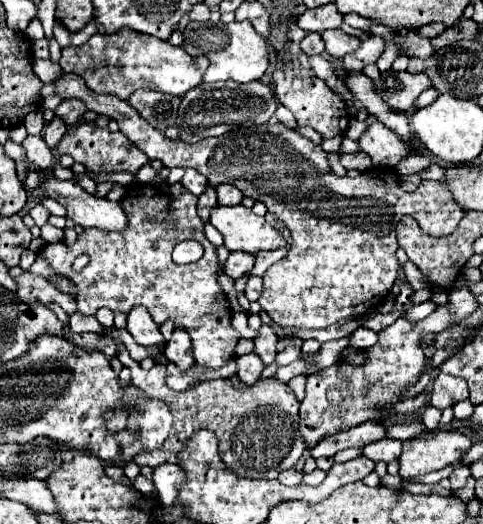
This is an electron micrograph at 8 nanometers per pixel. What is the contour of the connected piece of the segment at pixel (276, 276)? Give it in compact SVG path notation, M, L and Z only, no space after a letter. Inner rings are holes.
M61 74L57 80L51 82L55 86L55 94L61 98L79 98L85 106L97 114L105 114L119 122L119 130L127 134L127 138L143 150L151 160L161 160L167 168L195 168L207 180L217 186L221 182L231 182L237 186L243 196L259 200L267 206L269 212L281 220L291 232L291 246L287 256L275 262L263 276L263 292L257 300L261 308L271 316L273 322L281 326L295 326L295 328L327 328L341 318L359 316L377 308L385 296L389 294L395 278L399 274L399 260L397 260L397 234L395 226L403 216L413 216L423 232L431 236L447 236L451 234L465 212L451 200L451 192L443 188L443 182L437 180L423 180L415 192L405 192L399 184L399 176L393 168L373 168L369 172L359 174L357 178L343 176L339 178L333 174L327 162L327 154L321 146L313 144L311 140L299 136L295 130L283 126L275 116L261 124L259 128L235 128L219 138L199 140L195 144L187 144L183 140L165 138L163 132L151 128L125 100L119 100L113 94L97 94L75 74Z

